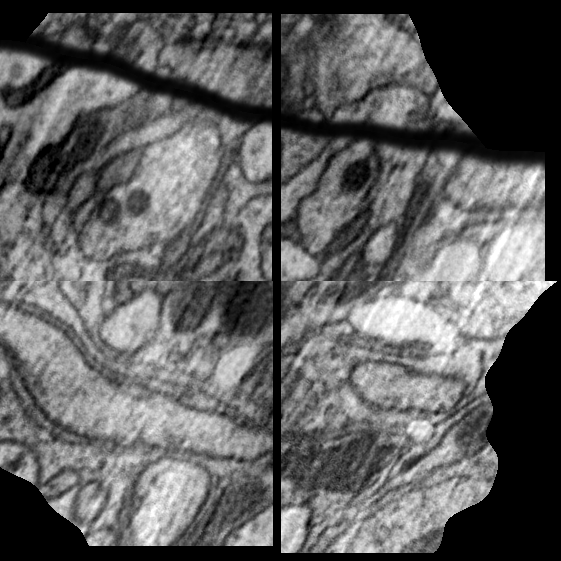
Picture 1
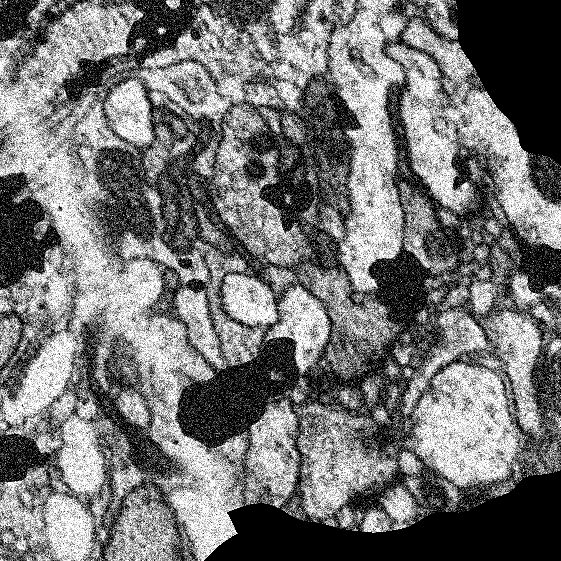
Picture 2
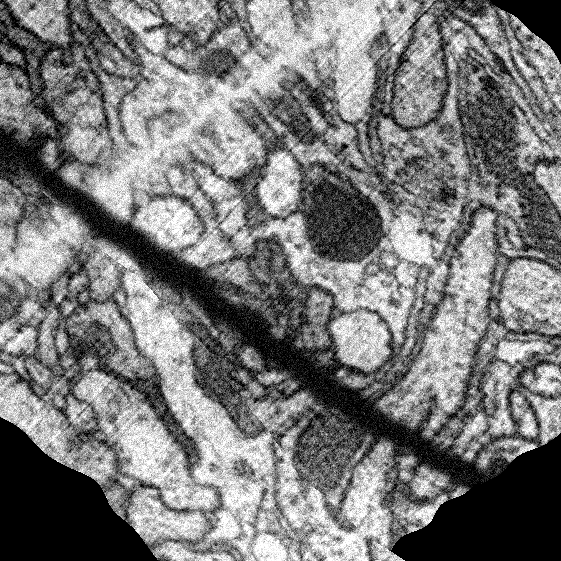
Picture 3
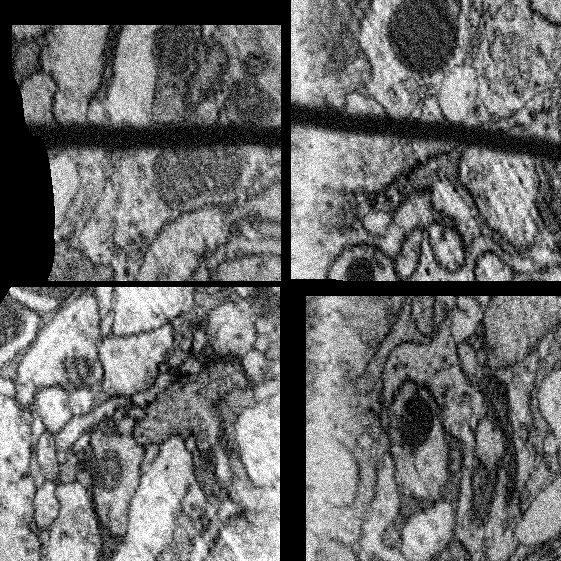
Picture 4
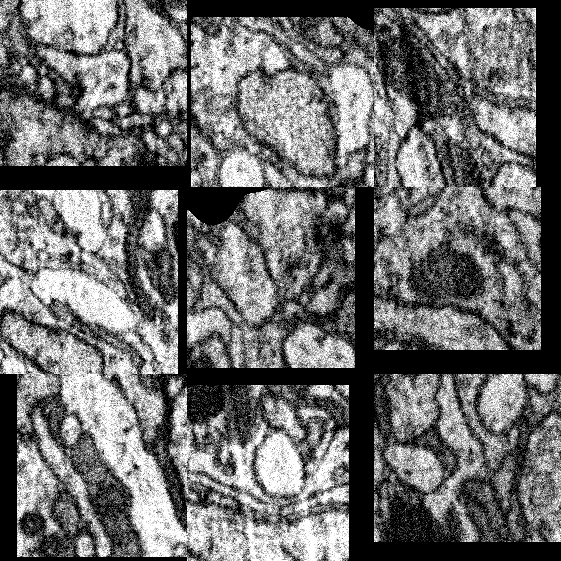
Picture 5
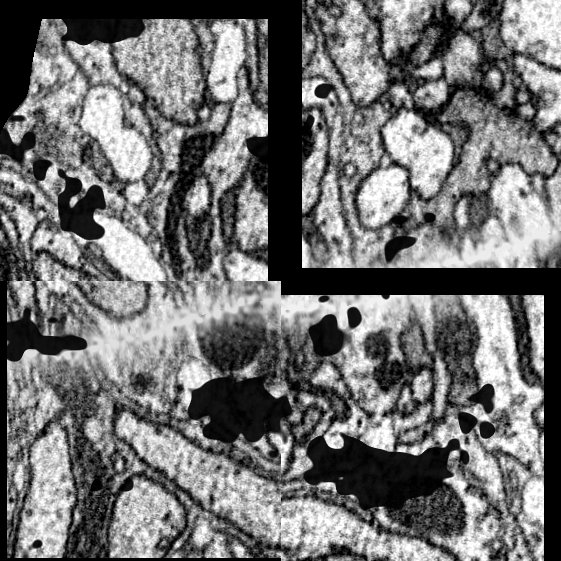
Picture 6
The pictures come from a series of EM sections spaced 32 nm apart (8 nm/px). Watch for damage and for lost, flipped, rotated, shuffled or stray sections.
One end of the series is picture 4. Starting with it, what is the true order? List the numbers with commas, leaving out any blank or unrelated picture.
4, 3, 6, 5, 1, 2

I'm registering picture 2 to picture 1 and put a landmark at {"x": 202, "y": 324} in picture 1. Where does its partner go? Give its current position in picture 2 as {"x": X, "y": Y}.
{"x": 96, "y": 176}

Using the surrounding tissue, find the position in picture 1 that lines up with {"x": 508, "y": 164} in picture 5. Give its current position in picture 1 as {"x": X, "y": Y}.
{"x": 204, "y": 471}

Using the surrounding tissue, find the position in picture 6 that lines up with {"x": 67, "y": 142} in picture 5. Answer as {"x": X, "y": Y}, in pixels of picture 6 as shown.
{"x": 520, "y": 151}

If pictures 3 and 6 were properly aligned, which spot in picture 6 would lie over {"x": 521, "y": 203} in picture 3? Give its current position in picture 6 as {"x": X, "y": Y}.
{"x": 90, "y": 442}

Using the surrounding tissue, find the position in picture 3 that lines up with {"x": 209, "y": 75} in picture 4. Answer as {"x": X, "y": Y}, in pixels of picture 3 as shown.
{"x": 231, "y": 338}

